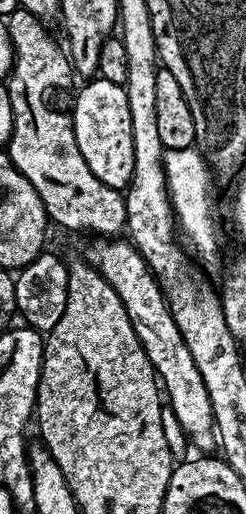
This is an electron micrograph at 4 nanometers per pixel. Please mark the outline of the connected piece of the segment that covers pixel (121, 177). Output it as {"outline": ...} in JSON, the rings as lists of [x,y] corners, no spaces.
{"outline":[[[95,77],[87,81],[86,86],[74,98],[74,135],[84,156],[84,164],[92,168],[92,176],[113,190],[125,191],[132,180],[132,116],[128,112],[126,87],[112,84],[112,80]]]}

